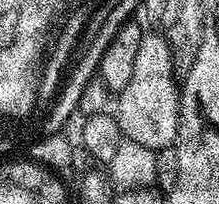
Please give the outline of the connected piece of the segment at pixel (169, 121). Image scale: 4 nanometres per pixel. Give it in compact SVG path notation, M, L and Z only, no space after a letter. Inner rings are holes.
M145 33L141 37L141 49L137 49L133 77L129 77L129 85L125 85L125 89L117 95L117 118L122 138L135 141L154 152L172 146L179 135L180 94L181 87L166 38L159 33Z

